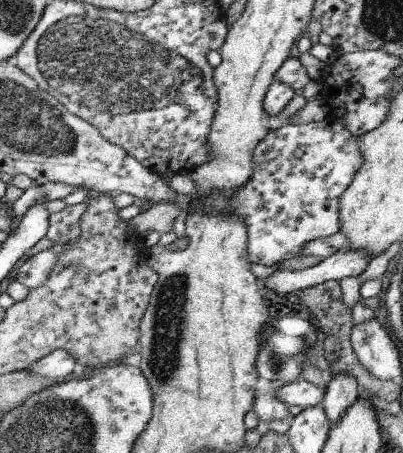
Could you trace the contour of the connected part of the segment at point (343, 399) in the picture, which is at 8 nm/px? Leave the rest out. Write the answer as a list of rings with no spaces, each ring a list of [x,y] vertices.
[[[346,372],[327,375],[328,384],[325,386],[324,398],[319,404],[326,414],[330,428],[332,428],[356,400],[360,386],[357,383],[357,378]]]

